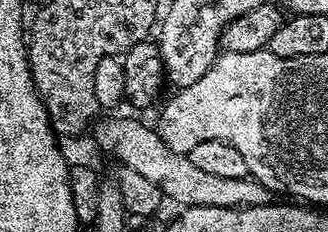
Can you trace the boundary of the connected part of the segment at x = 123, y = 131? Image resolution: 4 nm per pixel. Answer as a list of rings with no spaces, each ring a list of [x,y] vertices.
[[[117,117],[114,121],[98,120],[92,126],[91,133],[103,148],[115,153],[121,165],[131,167],[138,175],[144,175],[150,183],[159,187],[162,198],[171,200],[177,207],[231,207],[246,209],[268,205],[274,200],[275,194],[263,183],[247,176],[243,179],[226,179],[224,175],[210,175],[191,163],[187,153],[171,151],[167,143],[157,134],[152,124],[144,125],[133,117]]]

